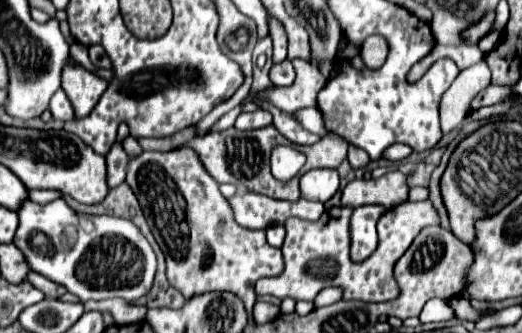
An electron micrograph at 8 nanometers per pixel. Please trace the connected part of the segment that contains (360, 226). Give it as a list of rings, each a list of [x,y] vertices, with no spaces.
[[[359,206],[353,210],[350,219],[350,257],[360,262],[375,252],[377,248],[377,230],[375,224],[385,212],[383,206]]]

